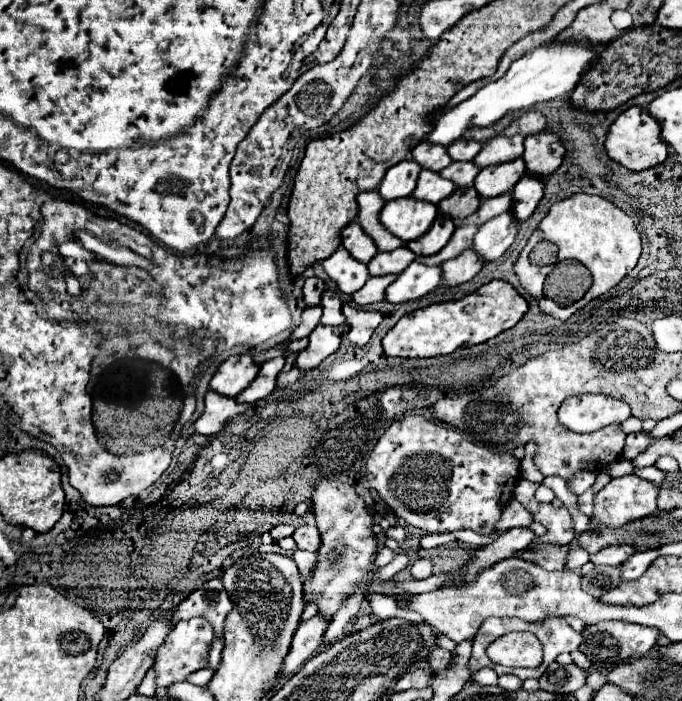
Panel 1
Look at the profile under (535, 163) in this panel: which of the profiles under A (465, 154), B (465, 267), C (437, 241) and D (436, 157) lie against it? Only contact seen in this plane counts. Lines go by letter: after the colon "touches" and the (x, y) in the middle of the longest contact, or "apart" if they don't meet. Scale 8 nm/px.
A: apart
B: apart
C: apart
D: apart

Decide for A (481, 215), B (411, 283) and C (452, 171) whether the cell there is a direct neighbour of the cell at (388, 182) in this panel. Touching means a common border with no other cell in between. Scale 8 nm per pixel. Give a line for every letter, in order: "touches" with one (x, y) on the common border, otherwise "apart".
A: apart
B: apart
C: apart

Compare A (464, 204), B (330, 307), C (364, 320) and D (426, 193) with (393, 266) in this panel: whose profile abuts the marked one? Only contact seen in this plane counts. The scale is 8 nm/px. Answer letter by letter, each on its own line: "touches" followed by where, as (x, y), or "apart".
A: apart
B: apart
C: apart
D: apart

